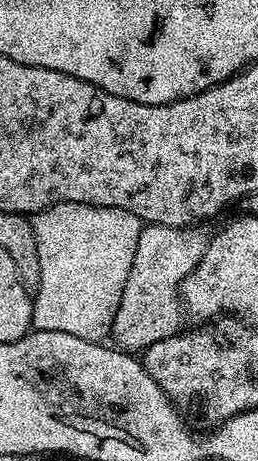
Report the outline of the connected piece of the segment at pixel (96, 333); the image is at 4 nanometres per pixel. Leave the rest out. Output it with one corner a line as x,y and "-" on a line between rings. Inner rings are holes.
57,204
33,213
32,223
40,258
40,282
32,296
33,331
60,330
75,338
105,341
111,335
144,221
119,208

